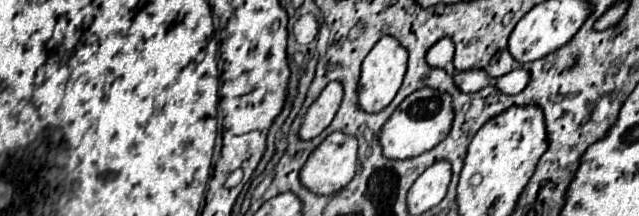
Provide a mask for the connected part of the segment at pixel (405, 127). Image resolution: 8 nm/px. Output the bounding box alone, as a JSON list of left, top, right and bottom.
[380,88,454,160]

